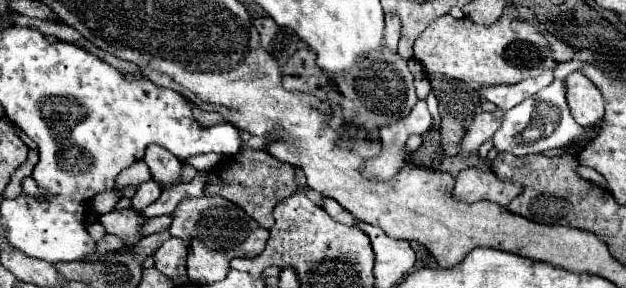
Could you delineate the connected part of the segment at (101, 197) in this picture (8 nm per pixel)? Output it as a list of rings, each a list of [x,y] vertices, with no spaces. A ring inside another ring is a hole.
[[[112,189],[112,191],[104,191],[104,193],[98,193],[92,201],[90,201],[90,207],[94,213],[102,215],[102,213],[108,213],[116,207],[116,203],[120,201],[122,193],[118,189]]]

